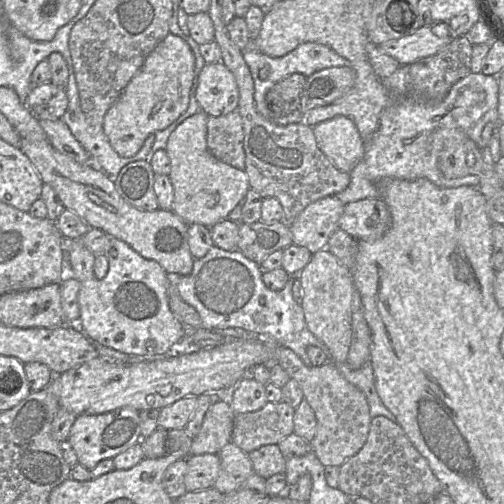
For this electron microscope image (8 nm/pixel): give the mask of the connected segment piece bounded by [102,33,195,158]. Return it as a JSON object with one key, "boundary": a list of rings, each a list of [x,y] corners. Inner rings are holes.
{"boundary":[[[169,33],[157,44],[105,114],[102,127],[118,155],[125,158],[134,156],[150,134],[165,129],[186,111],[194,67],[194,54],[182,38]]]}

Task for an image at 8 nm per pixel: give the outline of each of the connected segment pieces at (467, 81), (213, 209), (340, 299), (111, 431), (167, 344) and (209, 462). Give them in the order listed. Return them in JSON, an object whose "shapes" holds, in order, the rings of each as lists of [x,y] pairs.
{"shapes":[[[[400,65],[394,73],[381,81],[390,94],[390,103],[382,111],[376,131],[365,143],[363,158],[350,172],[349,185],[334,196],[344,204],[365,198],[380,198],[378,180],[381,178],[401,180],[426,178],[442,188],[463,185],[478,187],[480,182],[478,176],[447,178],[438,168],[437,161],[451,130],[462,130],[479,145],[484,126],[489,122],[500,123],[497,113],[498,78],[481,72],[470,72],[457,81],[440,102],[426,102],[412,93],[409,65]]],[[[198,111],[180,123],[171,133],[166,145],[170,160],[170,180],[173,185],[173,212],[186,224],[202,224],[212,227],[225,220],[249,190],[249,178],[244,170],[237,169],[214,157],[207,146],[207,120],[204,111]]],[[[327,249],[314,253],[308,264],[299,272],[303,288],[301,307],[309,330],[329,350],[332,363],[347,361],[352,340],[352,298],[354,284],[351,270],[341,264]]],[[[123,407],[103,414],[80,414],[71,426],[67,440],[77,455],[78,463],[92,470],[100,461],[113,459],[142,440],[139,411]]],[[[110,237],[107,244],[107,248],[104,251],[105,256],[108,259],[108,272],[103,279],[97,279],[93,273],[93,266],[96,255],[88,250],[80,239],[65,239],[64,240],[64,252],[67,254],[67,260],[69,261],[71,268],[71,277],[78,280],[80,283],[80,290],[78,293],[78,303],[80,307],[80,314],[77,326],[79,329],[93,342],[103,346],[110,347],[126,354],[135,355],[161,355],[171,352],[171,347],[180,341],[185,334],[187,334],[187,327],[172,313],[169,307],[168,301],[168,286],[169,286],[169,275],[154,260],[145,259],[135,250],[133,250],[127,243],[121,241],[115,237]]],[[[199,454],[187,457],[184,483],[187,491],[200,491],[214,487],[219,474],[218,454]]]]}

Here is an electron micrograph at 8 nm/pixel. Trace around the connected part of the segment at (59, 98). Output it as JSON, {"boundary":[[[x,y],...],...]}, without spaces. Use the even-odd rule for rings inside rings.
{"boundary":[[[52,82],[33,85],[26,98],[26,105],[39,120],[61,119],[68,106],[66,88]]]}

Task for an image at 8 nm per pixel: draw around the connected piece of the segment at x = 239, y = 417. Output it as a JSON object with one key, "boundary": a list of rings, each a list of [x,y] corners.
{"boundary":[[[283,400],[268,402],[259,410],[235,414],[231,434],[231,442],[245,453],[249,453],[263,445],[278,444],[282,439],[293,433],[293,416],[295,408]]]}

